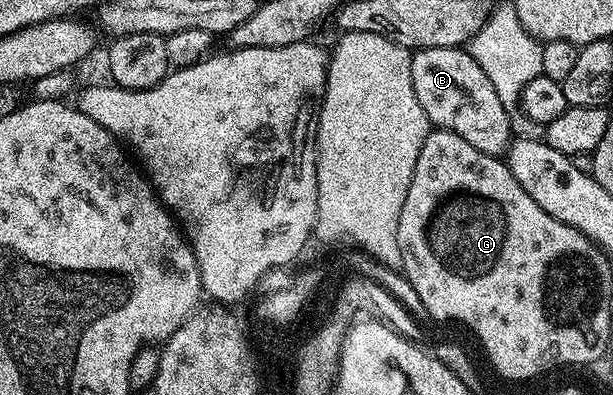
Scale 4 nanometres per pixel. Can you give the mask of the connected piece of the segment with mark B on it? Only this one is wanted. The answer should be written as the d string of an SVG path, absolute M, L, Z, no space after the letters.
M460 47L421 48L411 56L411 76L413 77L413 93L417 93L417 101L421 109L425 109L425 117L432 128L440 131L452 131L457 137L465 137L473 149L481 149L481 153L502 156L513 142L513 119L510 119L509 108L501 103L493 84L482 72L481 66L473 59L467 49Z

